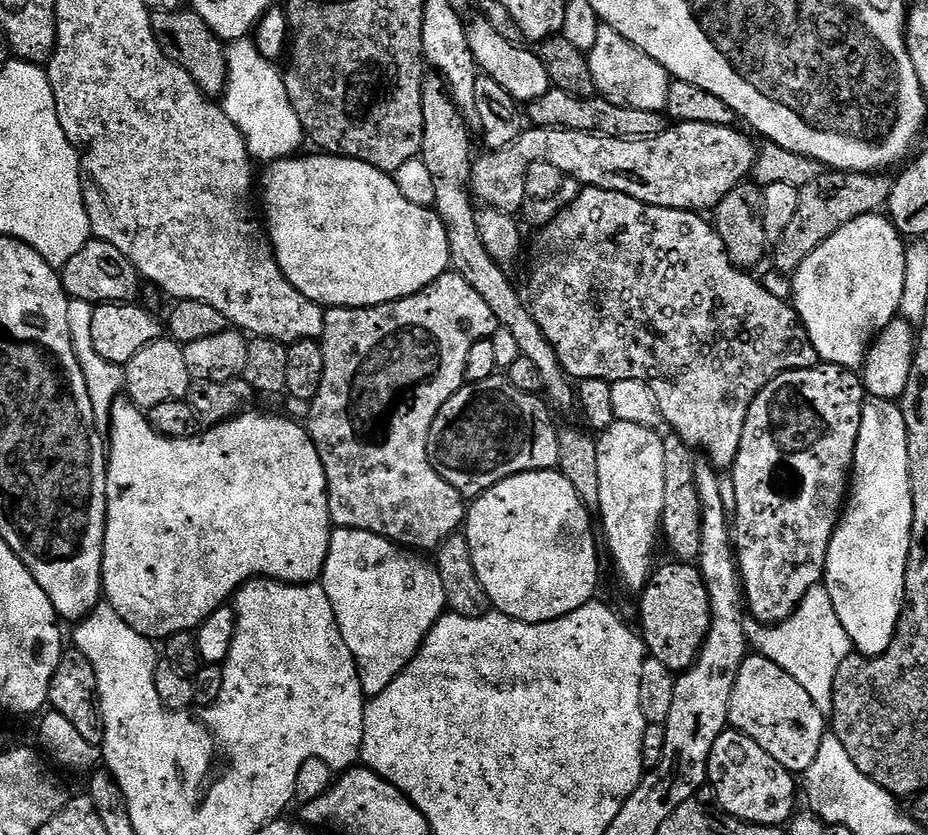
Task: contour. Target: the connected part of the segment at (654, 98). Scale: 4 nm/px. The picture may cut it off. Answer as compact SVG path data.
M600 34L592 50L587 53L587 75L606 96L632 101L633 109L656 112L656 103L670 85L670 77L660 65L654 63L645 52L637 52L631 44L615 34Z

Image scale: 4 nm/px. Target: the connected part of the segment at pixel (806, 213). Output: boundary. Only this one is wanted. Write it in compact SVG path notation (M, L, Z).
M829 171L827 174L820 175L816 180L810 182L805 188L800 189L800 193L798 194L798 207L794 209L794 218L790 218L790 226L786 226L786 230L780 236L779 240L775 241L774 248L776 248L776 268L780 272L785 272L785 274L791 274L795 272L796 267L802 263L802 261L809 256L814 249L818 247L822 242L826 242L826 238L830 238L830 234L834 234L838 230L842 230L842 226L846 226L850 222L854 222L855 220L860 220L863 216L871 216L877 210L876 207L881 207L883 203L884 197L886 194L885 185L880 185L876 178L865 178L860 174L843 174L841 172L833 172Z

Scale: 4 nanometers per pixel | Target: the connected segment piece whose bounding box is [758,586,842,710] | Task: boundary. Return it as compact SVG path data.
M822 586L809 587L787 620L765 627L763 632L759 655L765 656L771 663L777 664L785 675L791 676L817 709L831 709L836 675L841 671L842 665L840 656L836 653L838 625L832 612L832 604L828 600L828 591Z

